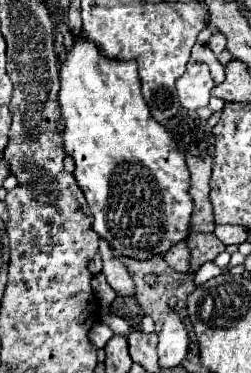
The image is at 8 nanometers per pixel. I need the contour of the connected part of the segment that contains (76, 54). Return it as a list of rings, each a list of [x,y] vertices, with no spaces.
[[[80,37],[80,39],[74,39],[72,49],[66,51],[64,57],[60,59],[60,83],[62,83],[62,89],[60,89],[60,97],[58,99],[60,99],[60,107],[62,107],[62,117],[66,121],[66,129],[62,133],[62,137],[64,137],[64,149],[72,155],[74,163],[76,163],[74,177],[76,177],[80,189],[84,191],[88,207],[90,207],[90,211],[94,215],[94,231],[104,241],[108,241],[112,249],[116,249],[124,257],[146,261],[148,257],[164,255],[172,245],[184,241],[188,237],[188,233],[190,233],[190,217],[192,217],[192,197],[188,195],[190,173],[188,173],[188,165],[184,161],[184,153],[180,153],[180,149],[174,143],[172,135],[166,131],[164,125],[160,125],[150,115],[150,109],[148,109],[148,105],[146,105],[146,101],[144,101],[142,93],[140,93],[140,77],[138,77],[138,65],[136,65],[136,61],[116,61],[116,59],[102,57],[102,53],[98,51],[98,47],[92,41],[88,41],[86,37]]]

